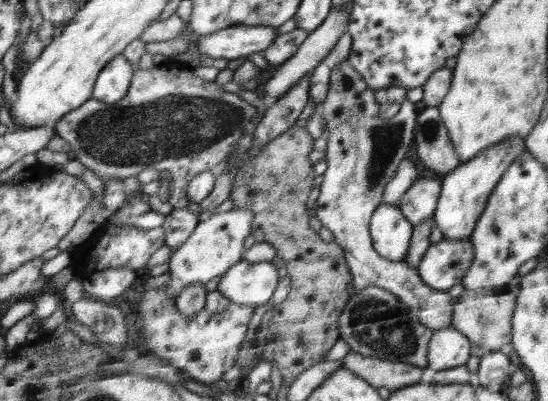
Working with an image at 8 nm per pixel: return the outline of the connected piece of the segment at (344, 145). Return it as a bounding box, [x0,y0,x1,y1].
[316,58,456,331]

